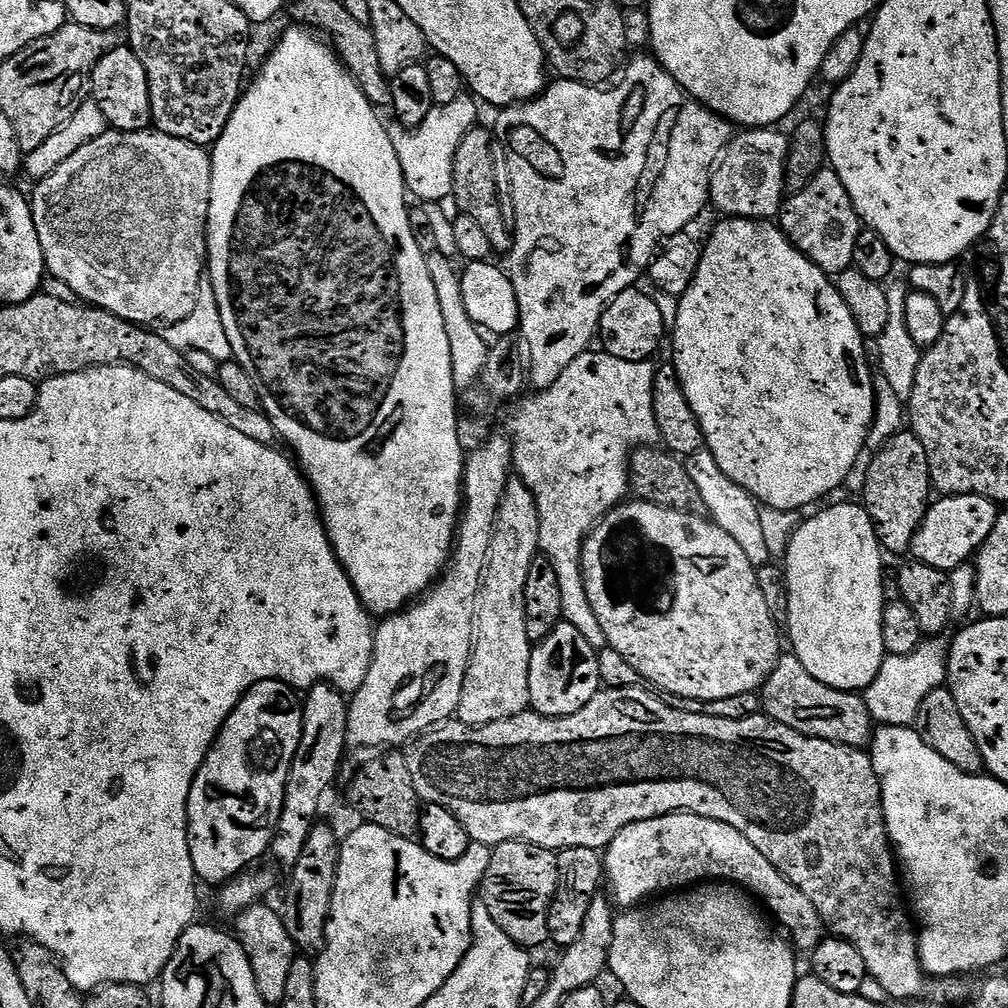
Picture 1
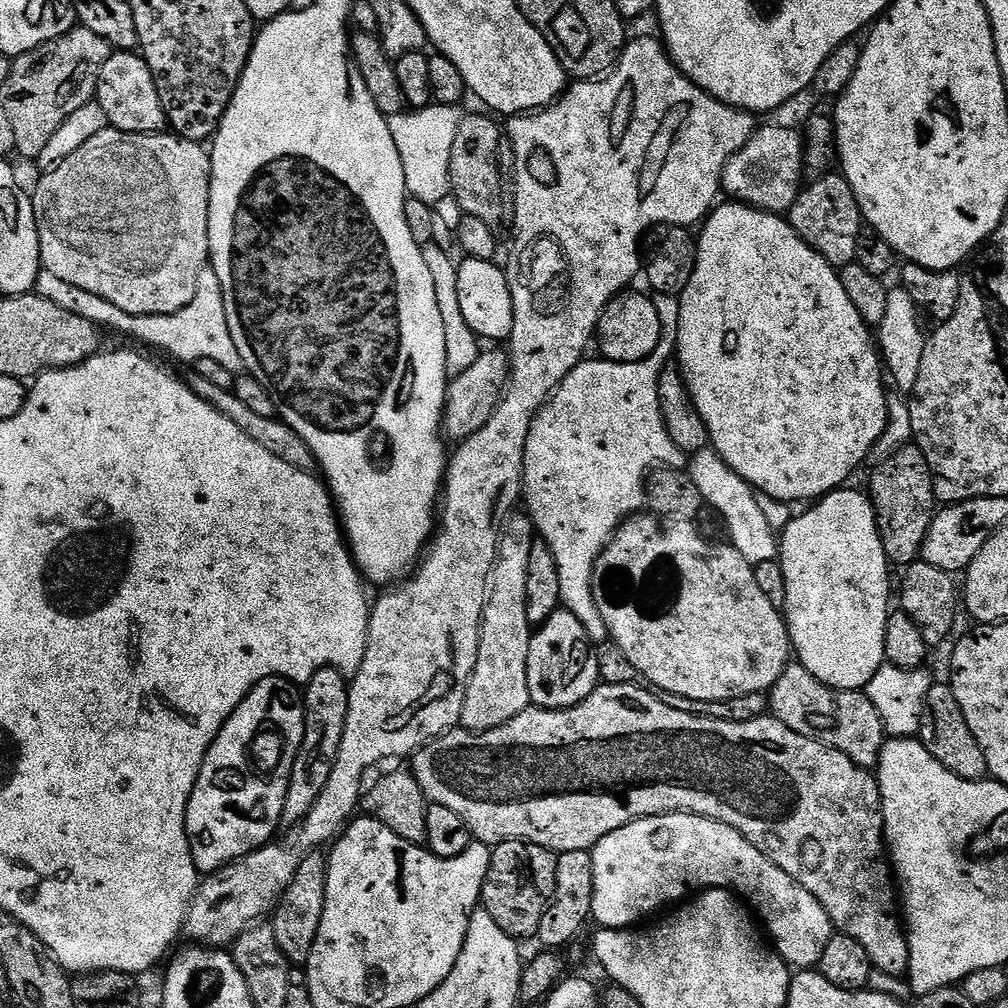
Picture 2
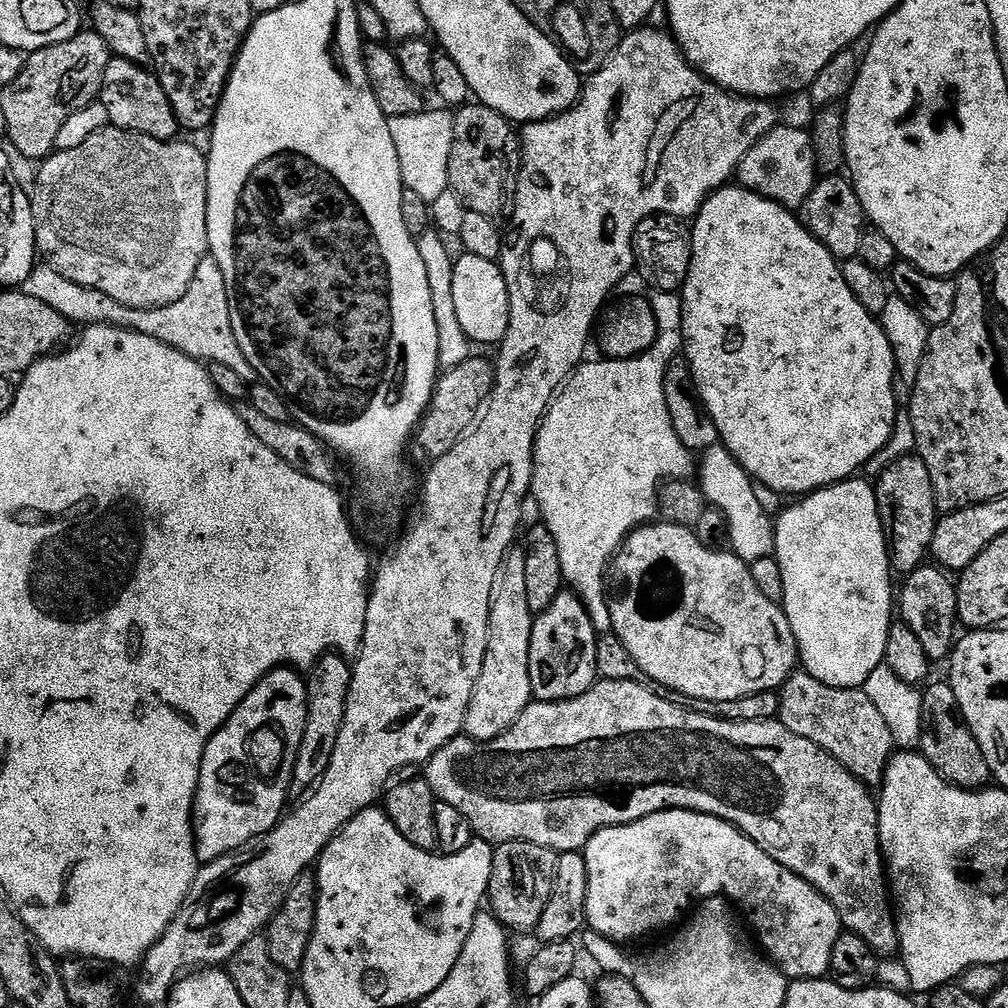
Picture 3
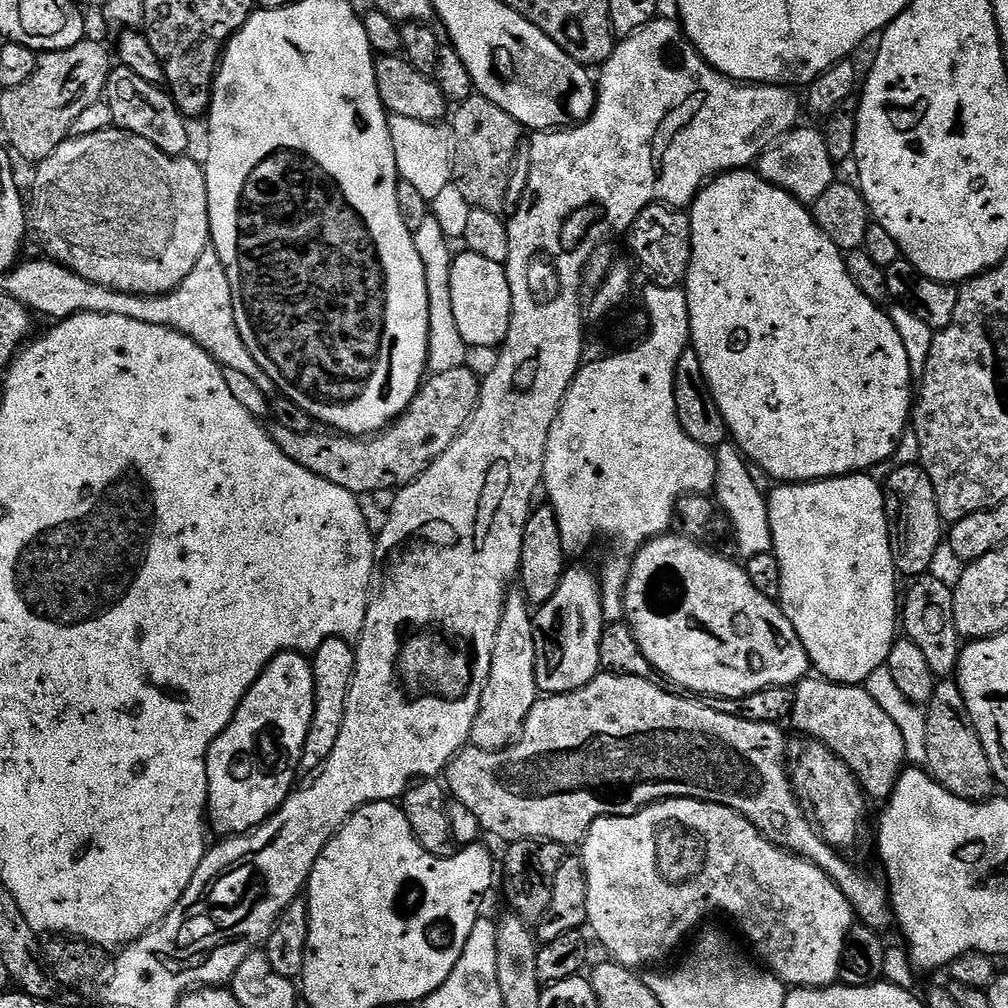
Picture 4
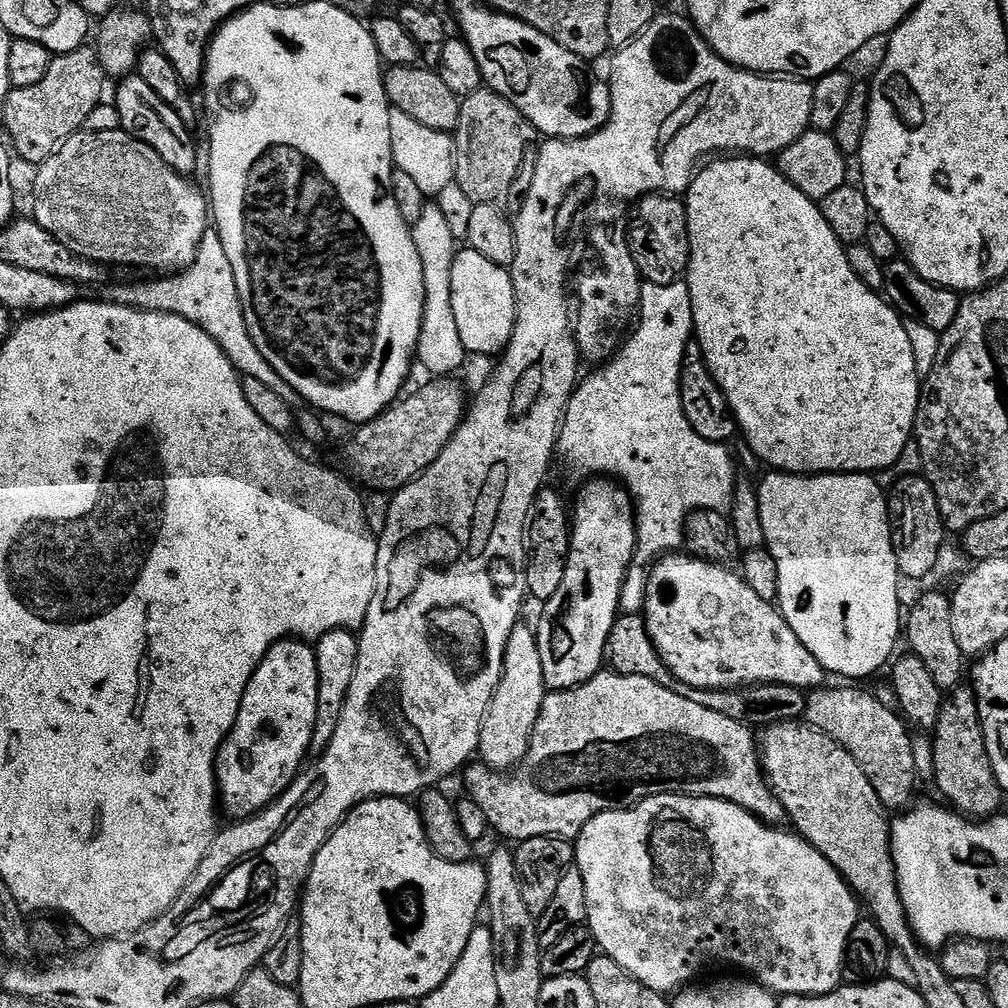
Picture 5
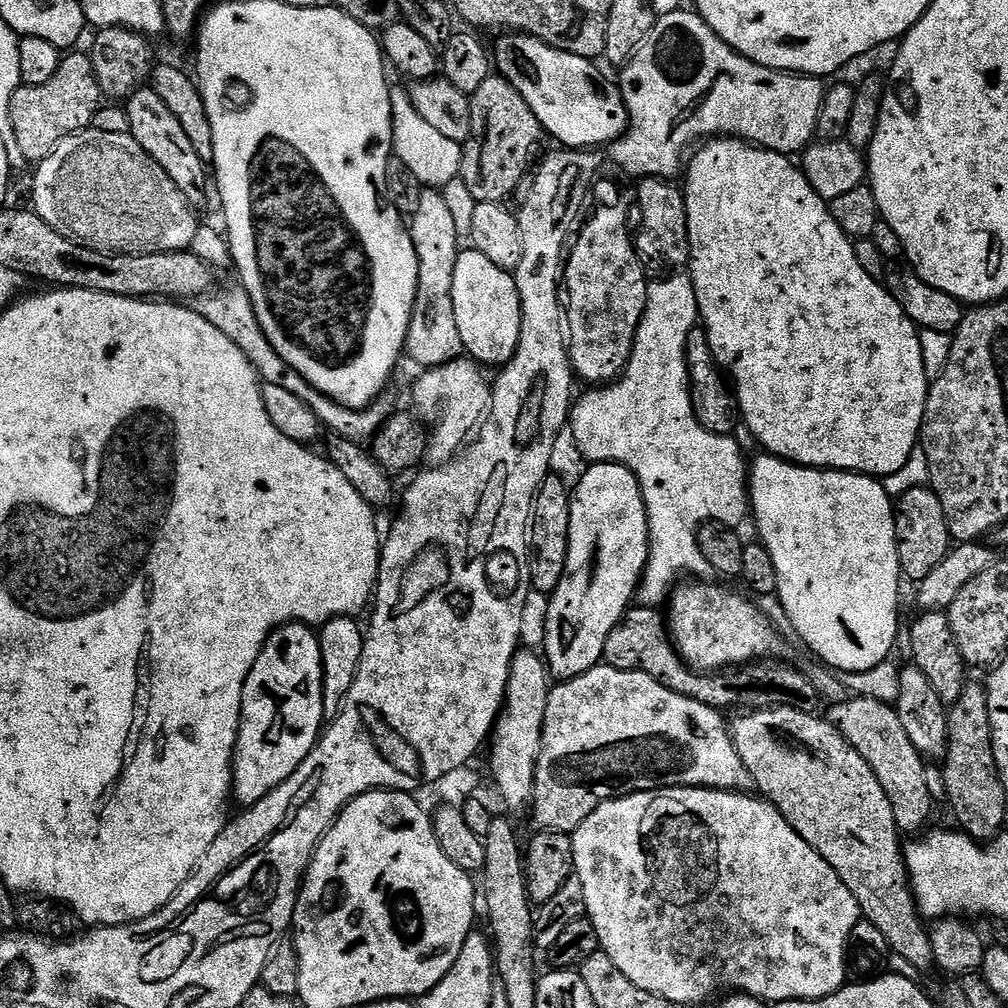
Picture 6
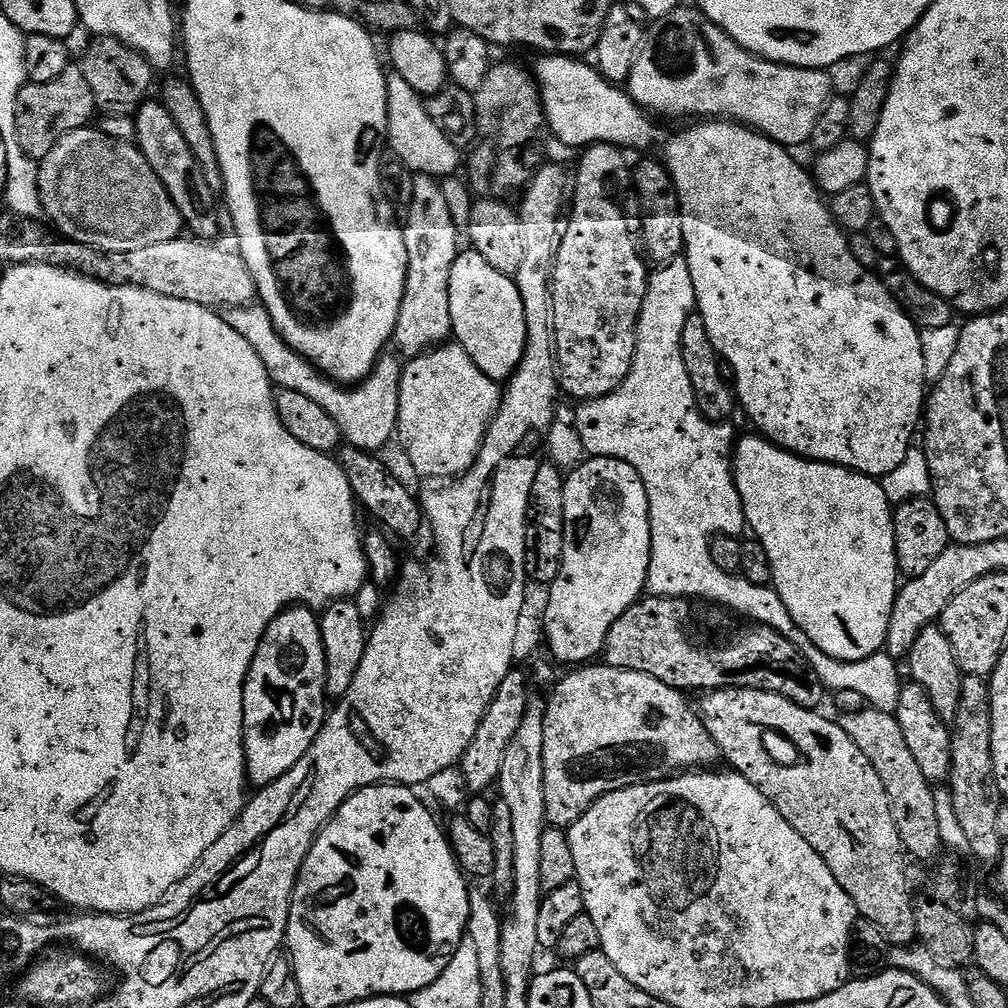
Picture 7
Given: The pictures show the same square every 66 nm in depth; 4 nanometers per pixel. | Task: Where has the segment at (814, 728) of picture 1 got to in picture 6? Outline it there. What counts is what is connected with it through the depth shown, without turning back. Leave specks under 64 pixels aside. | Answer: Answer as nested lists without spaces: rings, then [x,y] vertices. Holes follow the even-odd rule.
[[[853,695],[851,699],[841,704],[831,705],[828,710],[829,712],[826,712],[828,721],[848,739],[850,746],[854,746],[858,754],[862,754],[862,758],[866,758],[870,770],[874,770],[874,778],[878,778],[882,790],[886,790],[886,798],[890,798],[890,806],[896,815],[897,829],[904,834],[907,832],[914,834],[923,829],[925,827],[923,824],[927,822],[928,815],[932,812],[932,792],[928,789],[928,776],[924,773],[926,760],[918,750],[914,750],[914,742],[910,742],[906,729],[902,727],[902,722],[898,722],[895,707],[883,704],[880,700],[872,700],[869,696]]]

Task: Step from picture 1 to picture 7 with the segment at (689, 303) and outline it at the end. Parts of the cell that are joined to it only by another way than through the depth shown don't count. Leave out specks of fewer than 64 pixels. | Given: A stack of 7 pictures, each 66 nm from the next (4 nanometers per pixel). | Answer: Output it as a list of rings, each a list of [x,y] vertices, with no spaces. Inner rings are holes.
[[[708,118],[696,122],[693,128],[680,132],[668,140],[664,148],[663,163],[672,175],[672,187],[680,199],[682,234],[684,235],[683,259],[688,261],[690,278],[694,278],[698,315],[706,322],[706,334],[714,342],[714,350],[727,367],[736,375],[734,391],[739,407],[752,419],[757,433],[772,441],[779,448],[802,456],[806,460],[818,460],[821,464],[836,464],[864,476],[882,478],[897,466],[914,446],[912,435],[917,435],[926,407],[926,381],[922,366],[921,329],[898,306],[898,302],[886,290],[875,271],[863,268],[854,258],[848,245],[849,237],[832,217],[829,205],[819,188],[813,173],[795,160],[789,149],[783,148],[769,136],[763,136],[755,128],[746,128],[730,120]]]

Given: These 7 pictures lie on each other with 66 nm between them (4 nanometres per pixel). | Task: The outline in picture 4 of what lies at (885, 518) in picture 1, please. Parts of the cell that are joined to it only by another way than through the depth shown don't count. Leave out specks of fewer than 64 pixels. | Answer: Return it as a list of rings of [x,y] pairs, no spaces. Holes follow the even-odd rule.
[[[916,464],[902,466],[901,468],[893,467],[892,473],[888,479],[883,481],[884,490],[884,509],[888,515],[888,533],[890,534],[890,550],[894,558],[894,566],[901,577],[919,578],[929,571],[932,559],[936,556],[936,551],[942,548],[942,521],[938,502],[934,494],[932,479],[924,472],[923,468]]]

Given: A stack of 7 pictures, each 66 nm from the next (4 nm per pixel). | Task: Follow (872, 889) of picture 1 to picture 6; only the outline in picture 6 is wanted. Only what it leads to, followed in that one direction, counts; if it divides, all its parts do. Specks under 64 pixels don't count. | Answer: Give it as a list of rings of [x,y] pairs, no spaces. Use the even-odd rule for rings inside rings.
[[[601,662],[589,672],[557,685],[548,694],[534,770],[530,813],[537,829],[571,834],[599,804],[635,792],[659,788],[748,790],[753,787],[742,758],[738,758],[729,725],[720,717],[723,715],[702,702],[666,690],[650,674],[618,670]]]

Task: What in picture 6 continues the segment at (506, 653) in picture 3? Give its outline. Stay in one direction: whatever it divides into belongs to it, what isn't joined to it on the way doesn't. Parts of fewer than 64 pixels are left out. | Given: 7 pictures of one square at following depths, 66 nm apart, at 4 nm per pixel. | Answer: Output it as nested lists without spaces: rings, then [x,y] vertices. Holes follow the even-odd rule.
[[[517,651],[512,658],[512,665],[508,671],[508,685],[504,687],[504,703],[500,710],[500,715],[496,717],[496,722],[490,737],[490,748],[492,744],[492,780],[496,783],[496,788],[500,791],[500,796],[504,799],[504,804],[514,811],[520,812],[529,807],[532,802],[532,787],[534,786],[534,770],[536,769],[536,759],[540,749],[540,739],[542,738],[542,726],[546,718],[546,702],[550,691],[550,673],[545,661],[539,655],[532,652]]]

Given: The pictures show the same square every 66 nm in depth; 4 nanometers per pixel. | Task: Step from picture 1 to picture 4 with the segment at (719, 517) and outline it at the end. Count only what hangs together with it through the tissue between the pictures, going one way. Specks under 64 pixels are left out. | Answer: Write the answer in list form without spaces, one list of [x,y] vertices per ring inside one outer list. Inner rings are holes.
[[[732,442],[721,444],[714,453],[717,462],[714,500],[719,511],[721,508],[728,515],[729,522],[732,523],[732,532],[736,535],[736,548],[741,552],[741,557],[747,558],[754,554],[772,552],[772,531],[770,530],[766,492],[765,489],[762,490],[756,485],[749,461]]]

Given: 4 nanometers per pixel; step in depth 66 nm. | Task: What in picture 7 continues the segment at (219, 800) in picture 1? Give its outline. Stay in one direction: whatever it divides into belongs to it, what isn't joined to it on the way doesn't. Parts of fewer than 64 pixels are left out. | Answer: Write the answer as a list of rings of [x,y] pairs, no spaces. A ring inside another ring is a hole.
[[[303,606],[290,607],[282,614],[278,614],[278,618],[274,618],[274,622],[270,622],[270,626],[266,630],[264,637],[261,638],[258,650],[254,654],[254,662],[250,666],[248,677],[244,683],[244,761],[248,767],[248,782],[253,789],[259,790],[271,786],[275,780],[286,775],[304,757],[306,750],[310,750],[310,746],[324,729],[326,719],[326,707],[324,708],[324,700],[326,701],[325,686],[326,654],[322,646],[322,634],[320,633],[320,622],[317,613],[313,609]]]

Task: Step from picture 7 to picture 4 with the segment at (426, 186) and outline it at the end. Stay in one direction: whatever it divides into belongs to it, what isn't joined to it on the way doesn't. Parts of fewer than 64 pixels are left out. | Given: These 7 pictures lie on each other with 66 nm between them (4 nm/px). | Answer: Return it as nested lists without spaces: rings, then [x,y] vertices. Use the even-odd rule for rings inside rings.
[[[430,214],[422,226],[412,233],[414,250],[418,250],[418,258],[422,258],[422,266],[426,270],[426,298],[430,306],[430,342],[428,343],[428,372],[435,374],[463,368],[469,363],[470,349],[462,334],[458,331],[458,321],[454,319],[454,301],[450,295],[450,270],[454,252],[448,249],[448,240],[444,237],[444,228]]]

